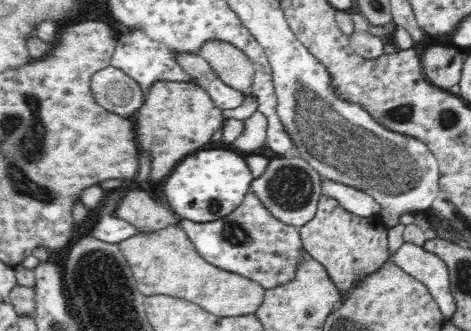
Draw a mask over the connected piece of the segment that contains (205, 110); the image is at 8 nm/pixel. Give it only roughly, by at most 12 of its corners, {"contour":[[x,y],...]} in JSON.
{"contour":[[156,82],[134,114],[162,186],[224,122],[194,82]]}

